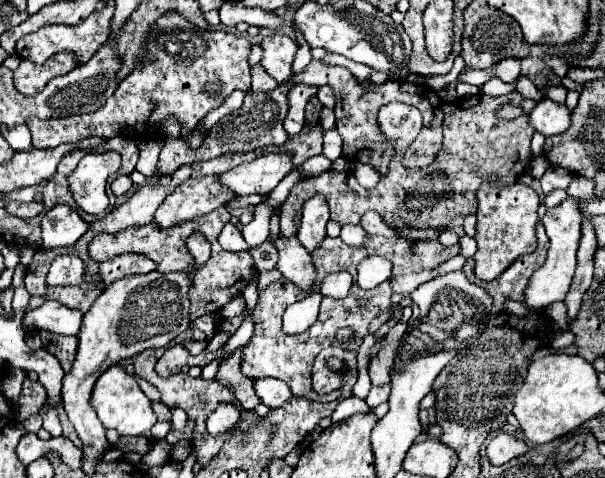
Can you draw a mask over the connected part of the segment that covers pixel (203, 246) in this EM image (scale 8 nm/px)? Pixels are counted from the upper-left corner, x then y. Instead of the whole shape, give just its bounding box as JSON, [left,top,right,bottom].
[187,233,210,265]

